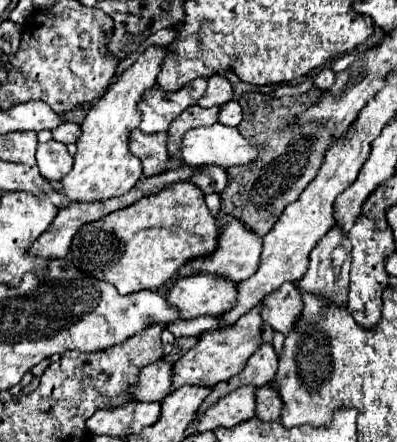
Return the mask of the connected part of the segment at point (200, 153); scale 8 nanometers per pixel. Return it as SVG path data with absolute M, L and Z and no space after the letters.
M214 124L214 126L200 126L192 128L182 136L180 154L184 164L202 166L202 164L216 164L222 168L250 164L258 150L250 144L236 128Z

